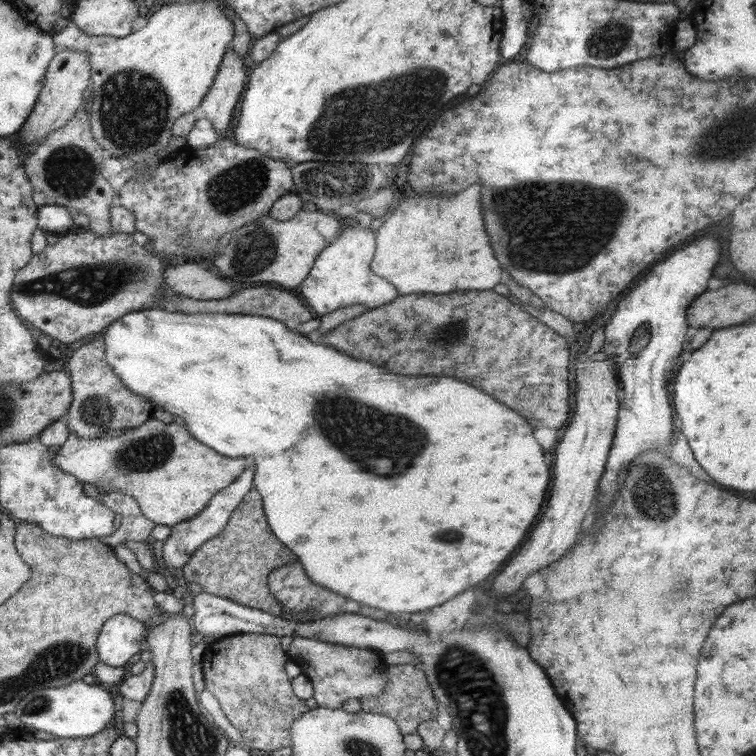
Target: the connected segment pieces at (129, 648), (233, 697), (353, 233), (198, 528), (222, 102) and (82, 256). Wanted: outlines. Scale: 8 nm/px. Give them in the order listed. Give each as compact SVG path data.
M118 614L105 622L97 639L97 654L108 666L124 664L140 652L144 640L144 626L128 614Z
M250 633L229 635L220 640L214 640L208 645L201 659L205 688L210 690L218 700L226 719L234 728L240 730L243 740L241 745L249 750L273 751L291 746L293 723L309 712L305 699L298 698L293 690L293 681L285 669L288 662L286 654L287 652L284 652L280 646L280 637Z
M356 225L344 228L342 234L320 253L309 276L300 284L302 296L317 317L358 303L370 310L397 300L397 287L370 270L374 250L377 250L375 227Z
M250 462L245 472L232 485L226 486L225 489L220 490L218 494L214 494L214 497L210 498L209 504L206 509L202 510L201 514L172 528L172 533L164 540L163 545L163 559L167 568L181 569L184 565L189 564L198 548L201 548L206 541L218 536L222 529L226 528L234 510L238 508L244 497L253 489L255 474L255 464Z
M229 48L221 62L220 72L211 86L209 94L201 103L200 108L207 120L211 122L218 139L228 138L230 120L234 118L240 94L244 92L246 74L240 56Z
M73 227L67 235L58 236L54 245L46 245L28 265L18 272L13 284L13 302L18 314L39 333L51 336L62 347L80 338L104 332L126 314L154 309L162 295L169 293L165 284L164 262L138 245L130 234L114 233L101 238L87 228Z

